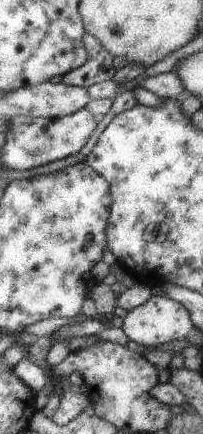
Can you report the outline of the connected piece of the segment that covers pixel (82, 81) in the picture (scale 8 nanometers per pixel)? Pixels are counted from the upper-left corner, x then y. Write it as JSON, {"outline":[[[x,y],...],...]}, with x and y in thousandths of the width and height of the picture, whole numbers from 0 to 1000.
{"outline":[[[429,71],[399,94],[409,94],[409,108],[429,113],[429,122],[443,122],[443,136],[419,150],[320,168],[300,189],[340,198],[438,203],[468,191],[552,184],[581,164],[557,150],[557,122],[537,122],[498,97]]]}

